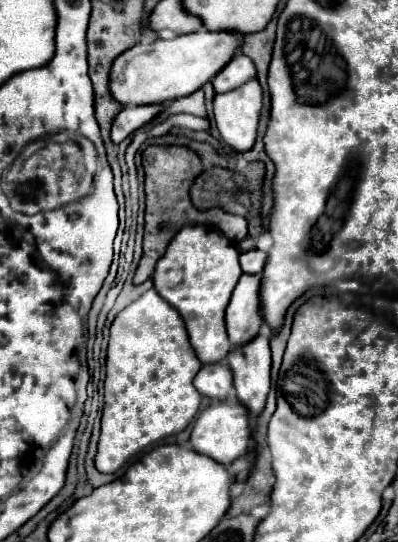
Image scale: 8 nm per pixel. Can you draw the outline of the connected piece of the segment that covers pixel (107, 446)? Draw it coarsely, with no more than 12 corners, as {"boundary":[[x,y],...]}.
{"boundary":[[149,289],[111,325],[95,467],[181,433],[201,369]]}

